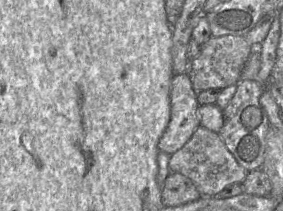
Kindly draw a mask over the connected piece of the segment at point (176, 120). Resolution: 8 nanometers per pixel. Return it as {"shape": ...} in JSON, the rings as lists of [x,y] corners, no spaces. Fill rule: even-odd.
{"shape":[[[187,73],[173,76],[170,88],[170,121],[158,142],[160,152],[173,155],[200,126],[197,95]]]}

